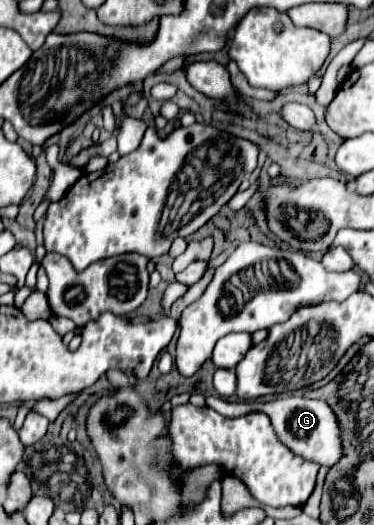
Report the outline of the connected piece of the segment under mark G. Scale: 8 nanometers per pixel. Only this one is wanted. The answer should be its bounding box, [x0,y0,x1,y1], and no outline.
[206,396,344,466]

